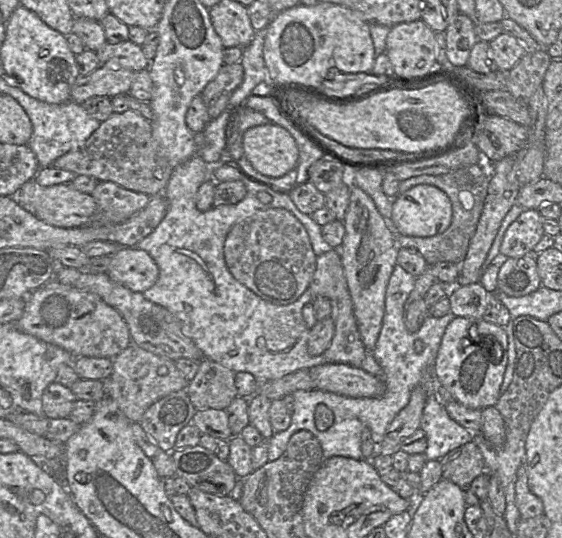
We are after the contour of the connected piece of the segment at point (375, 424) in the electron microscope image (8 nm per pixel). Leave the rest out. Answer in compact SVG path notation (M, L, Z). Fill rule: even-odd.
M398 263L395 265L391 277L389 279L386 297L385 297L385 313L382 322L382 328L376 342L372 354L380 365L383 371L383 377L380 378L385 384L385 392L379 397L361 397L353 398L348 396L339 395L332 392L322 391L318 389L313 390L297 390L292 393L295 400L295 407L291 413L290 426L281 432L275 432L272 437L265 439L268 441L268 460L277 460L285 451L290 437L298 430L308 430L316 436L321 444L324 458L333 456L350 457L356 460L363 459L361 452L361 432L364 426L371 430L372 440L375 444L380 444L386 429L396 415L408 404L412 391L421 383L423 379L428 376L431 380L434 374L434 363L439 350L441 340L449 323L456 317L451 311L445 316L436 318L428 316L423 322L422 326L417 332L409 332L405 326L405 303L412 292L411 289L413 279L408 276ZM416 340L424 342L424 349L421 353L417 353L414 348Z

